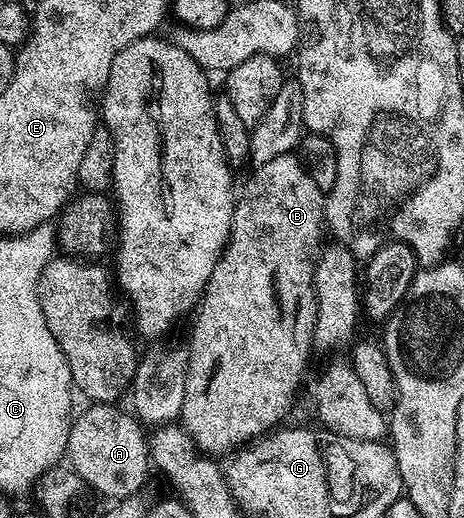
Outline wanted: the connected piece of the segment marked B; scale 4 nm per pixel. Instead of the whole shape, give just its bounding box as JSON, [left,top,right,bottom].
[180,154,324,457]

